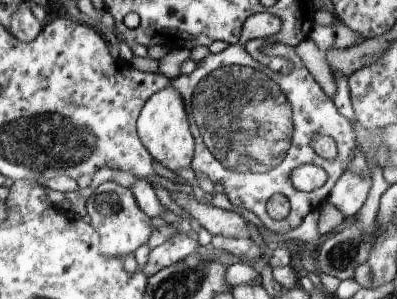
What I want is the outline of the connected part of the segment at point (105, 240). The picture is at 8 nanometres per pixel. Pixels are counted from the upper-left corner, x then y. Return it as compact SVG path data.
M115 181L103 182L97 186L86 202L86 209L91 217L91 224L94 224L96 231L101 234L101 248L109 256L122 259L135 253L139 246L148 244L154 227L164 225L162 220L154 220L140 208L132 189Z

